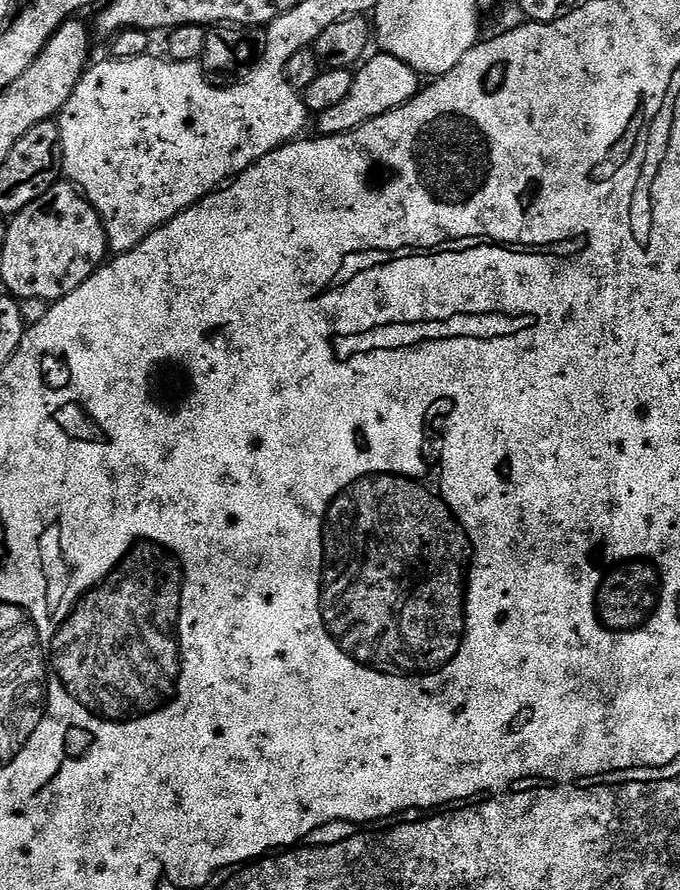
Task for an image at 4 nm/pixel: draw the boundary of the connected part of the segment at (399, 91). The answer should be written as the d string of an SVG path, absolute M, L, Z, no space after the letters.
M383 54L369 55L366 62L355 69L350 94L346 94L346 98L342 98L338 106L330 106L330 110L315 117L314 128L315 124L317 128L315 131L321 136L337 136L353 132L374 118L395 108L401 108L415 98L421 87L421 77L406 62Z

